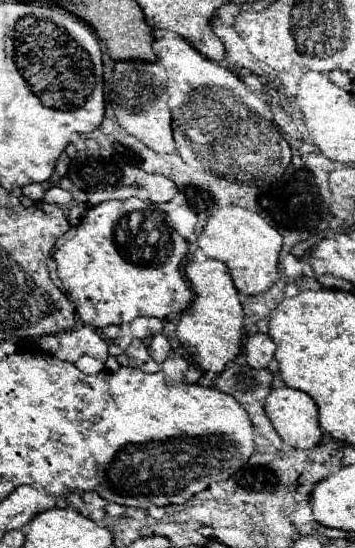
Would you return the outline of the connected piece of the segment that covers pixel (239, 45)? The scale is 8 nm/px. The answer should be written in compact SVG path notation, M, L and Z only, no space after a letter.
M212 20L210 26L212 26L214 34L216 34L218 38L222 38L222 42L224 42L224 46L226 46L226 62L230 62L232 66L246 68L246 70L254 72L256 76L268 76L268 74L270 74L270 68L264 66L260 60L256 60L256 58L248 52L244 40L238 36L238 32L236 32L234 28L228 28L228 26L224 26L224 24L216 22L216 20Z

